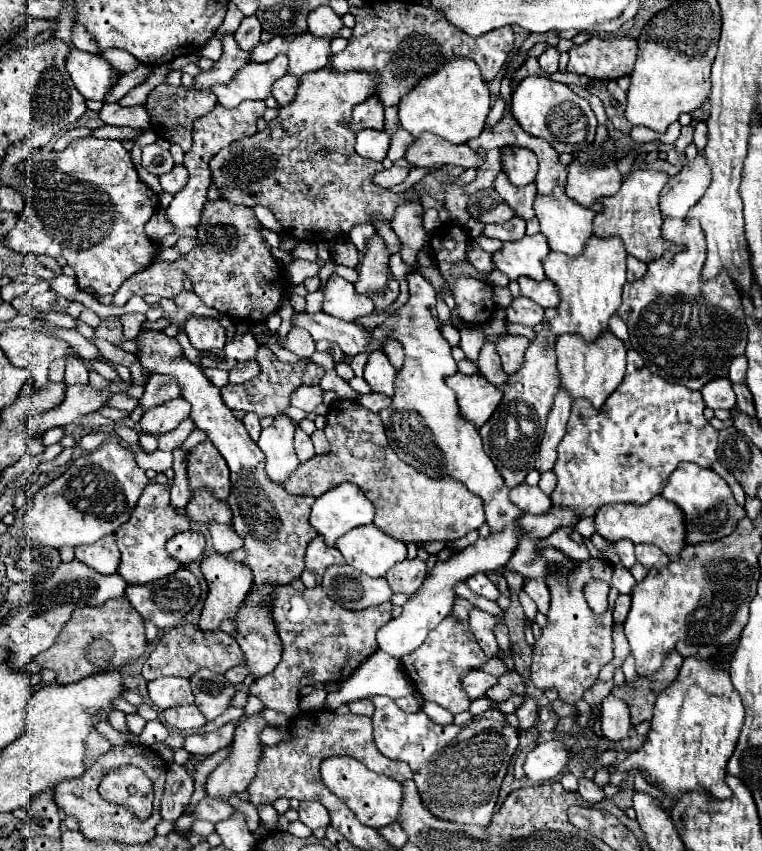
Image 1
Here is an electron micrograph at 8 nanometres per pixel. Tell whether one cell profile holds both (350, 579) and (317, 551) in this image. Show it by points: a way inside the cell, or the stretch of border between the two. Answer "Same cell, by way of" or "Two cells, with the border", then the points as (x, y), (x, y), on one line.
Two cells, with the border (321, 586), (323, 575), (325, 574), (327, 567), (336, 564), (346, 564)

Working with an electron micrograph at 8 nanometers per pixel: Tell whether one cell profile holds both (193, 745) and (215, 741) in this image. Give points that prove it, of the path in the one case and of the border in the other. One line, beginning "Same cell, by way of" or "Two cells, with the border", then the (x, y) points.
Same cell, by way of (204, 746)

